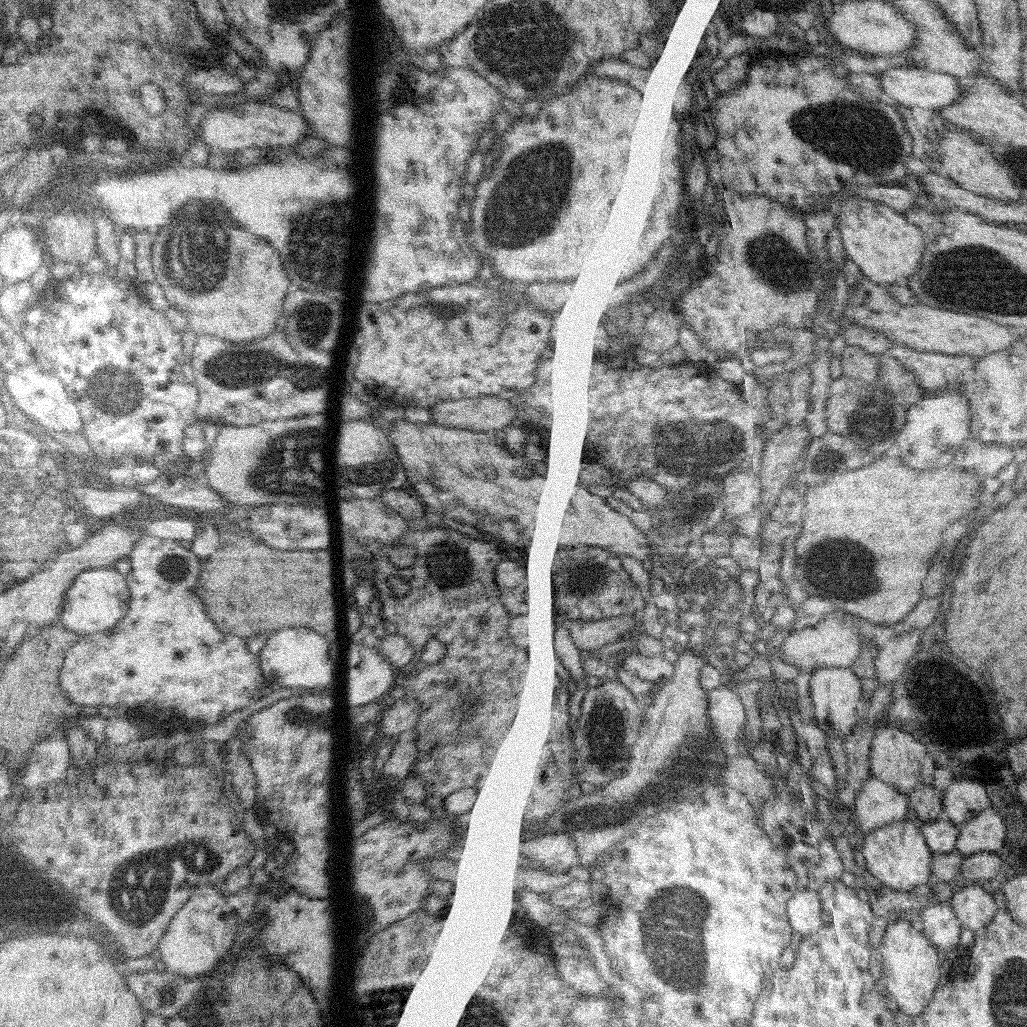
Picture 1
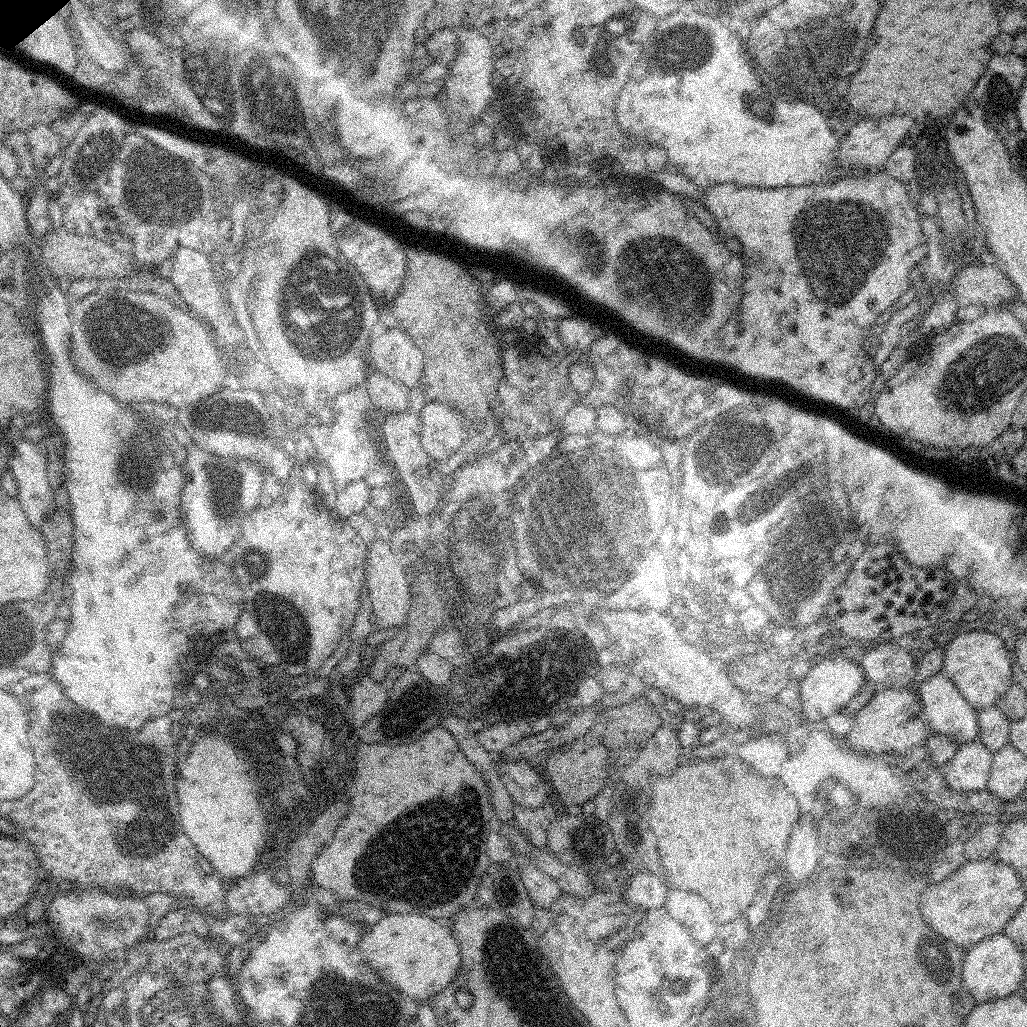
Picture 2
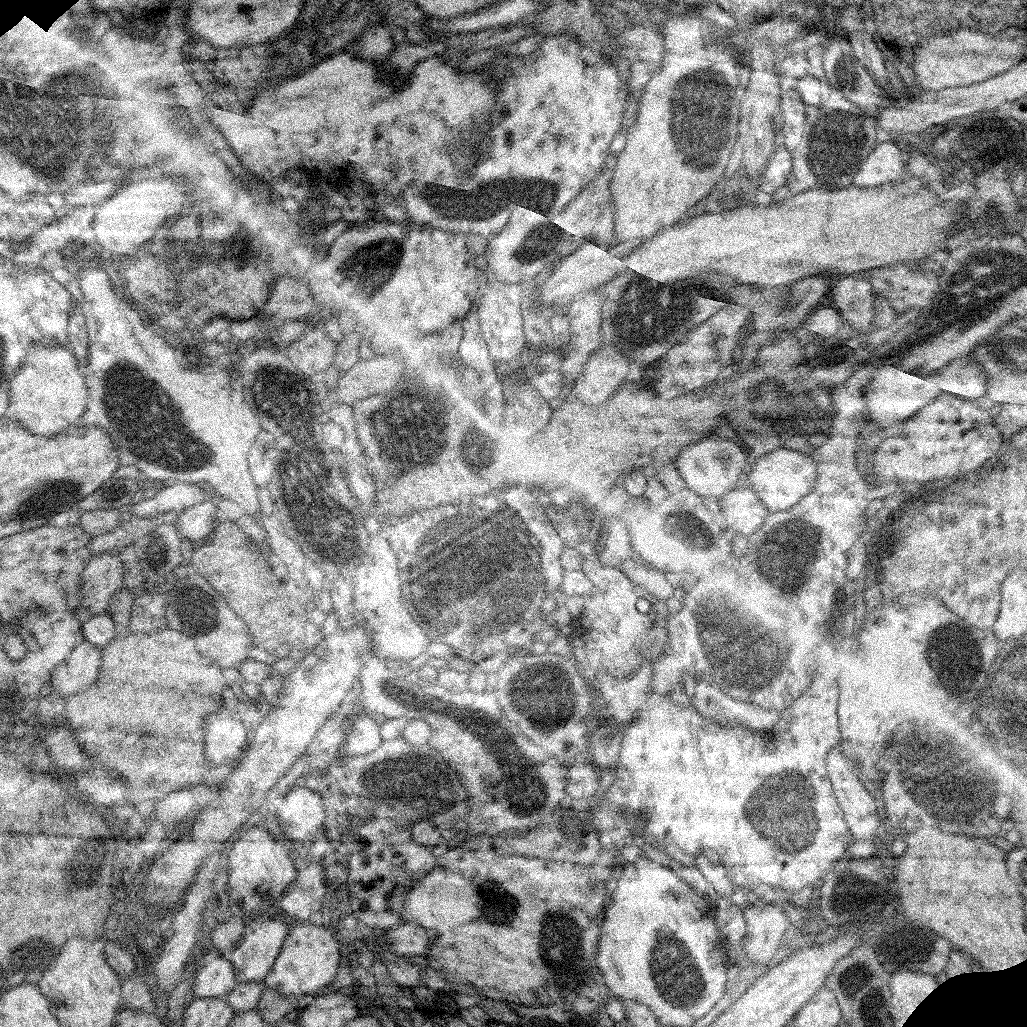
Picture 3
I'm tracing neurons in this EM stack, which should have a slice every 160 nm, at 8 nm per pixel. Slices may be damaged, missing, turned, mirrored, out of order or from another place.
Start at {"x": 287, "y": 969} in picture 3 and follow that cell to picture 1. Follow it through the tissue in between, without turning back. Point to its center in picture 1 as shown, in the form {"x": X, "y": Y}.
{"x": 900, "y": 856}

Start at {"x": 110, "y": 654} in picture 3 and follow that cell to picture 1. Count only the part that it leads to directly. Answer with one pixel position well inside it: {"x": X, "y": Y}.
{"x": 868, "y": 538}

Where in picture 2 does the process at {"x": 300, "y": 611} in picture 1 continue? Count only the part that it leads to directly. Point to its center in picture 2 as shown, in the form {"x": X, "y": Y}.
{"x": 440, "y": 305}

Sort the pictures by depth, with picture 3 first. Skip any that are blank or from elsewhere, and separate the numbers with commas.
3, 2, 1

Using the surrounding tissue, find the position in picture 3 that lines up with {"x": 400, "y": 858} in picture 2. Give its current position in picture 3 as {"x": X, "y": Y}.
{"x": 143, "y": 401}

